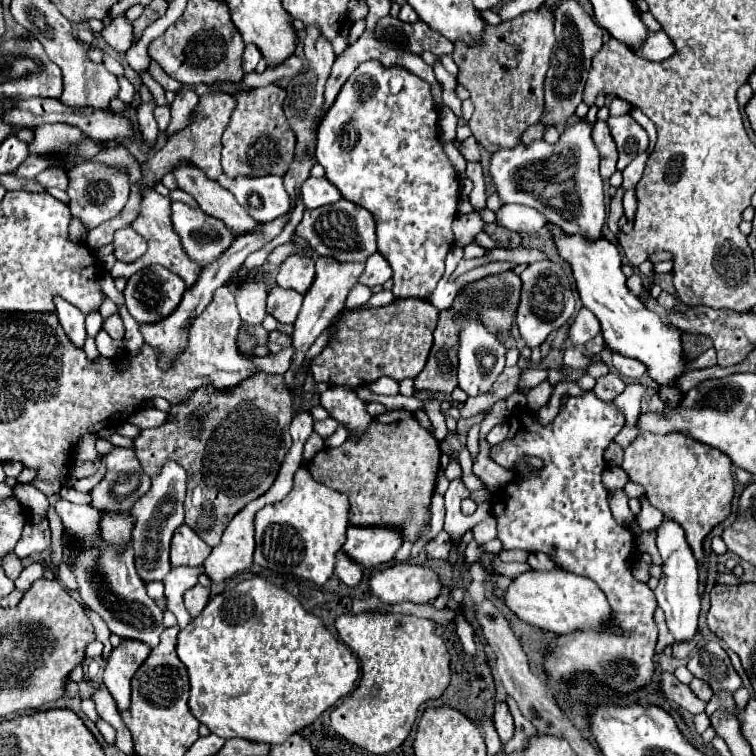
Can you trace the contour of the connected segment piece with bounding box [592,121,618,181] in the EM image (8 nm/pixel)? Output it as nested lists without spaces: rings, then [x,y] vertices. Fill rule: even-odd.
[[[596,121],[594,131],[592,131],[592,139],[600,151],[602,163],[600,163],[600,175],[604,181],[610,179],[610,175],[616,171],[616,161],[618,161],[618,151],[616,151],[616,143],[610,135],[610,129],[604,121]]]

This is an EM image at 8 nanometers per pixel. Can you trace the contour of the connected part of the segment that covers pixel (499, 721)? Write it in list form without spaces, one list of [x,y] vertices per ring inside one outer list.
[[[502,701],[494,703],[494,723],[496,723],[496,731],[502,739],[502,743],[508,743],[514,733],[514,723],[512,723],[512,715],[508,711],[508,705]]]

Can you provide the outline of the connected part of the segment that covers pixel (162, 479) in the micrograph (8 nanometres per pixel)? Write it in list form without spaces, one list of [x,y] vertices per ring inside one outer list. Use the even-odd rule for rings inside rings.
[[[170,461],[162,471],[152,477],[150,491],[136,501],[132,507],[132,517],[136,517],[136,529],[132,529],[132,547],[136,551],[136,571],[144,583],[162,581],[170,567],[170,539],[174,531],[184,523],[184,495],[186,495],[186,473],[184,469]]]

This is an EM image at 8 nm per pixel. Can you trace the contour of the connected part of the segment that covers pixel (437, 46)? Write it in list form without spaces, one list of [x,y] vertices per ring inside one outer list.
[[[386,15],[376,23],[374,37],[388,49],[412,51],[416,55],[422,51],[432,51],[434,55],[442,57],[454,49],[454,43],[430,29],[430,25],[424,25],[422,21],[404,23],[392,15]]]

